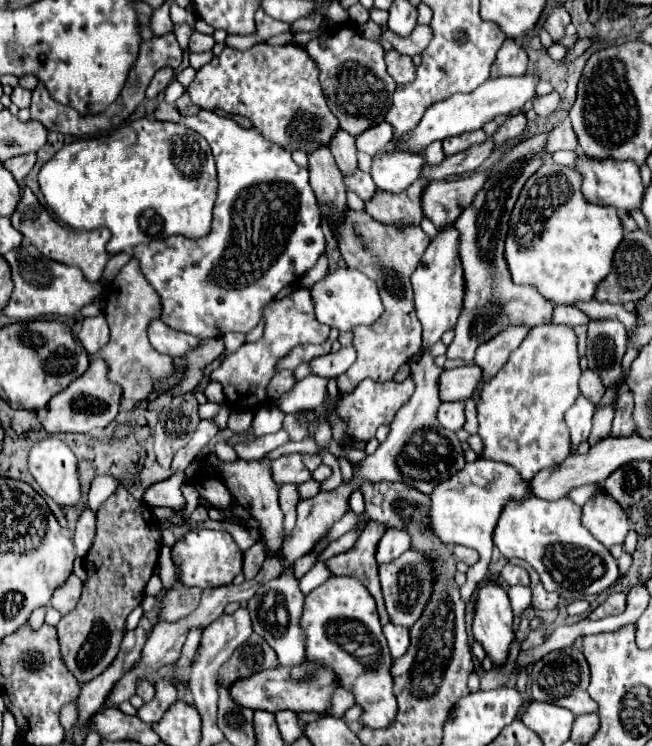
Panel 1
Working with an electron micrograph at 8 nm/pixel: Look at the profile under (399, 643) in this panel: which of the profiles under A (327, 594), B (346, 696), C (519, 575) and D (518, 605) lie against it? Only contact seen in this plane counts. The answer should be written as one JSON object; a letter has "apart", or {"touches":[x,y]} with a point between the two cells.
{"A":{"touches":[387,642]},"B":"apart","C":"apart","D":"apart"}

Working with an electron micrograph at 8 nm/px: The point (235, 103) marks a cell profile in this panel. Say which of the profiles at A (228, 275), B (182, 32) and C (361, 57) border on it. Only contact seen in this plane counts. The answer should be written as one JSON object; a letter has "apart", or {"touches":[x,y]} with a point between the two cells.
{"A":{"touches":[271,140]},"B":"apart","C":{"touches":[321,87]}}

